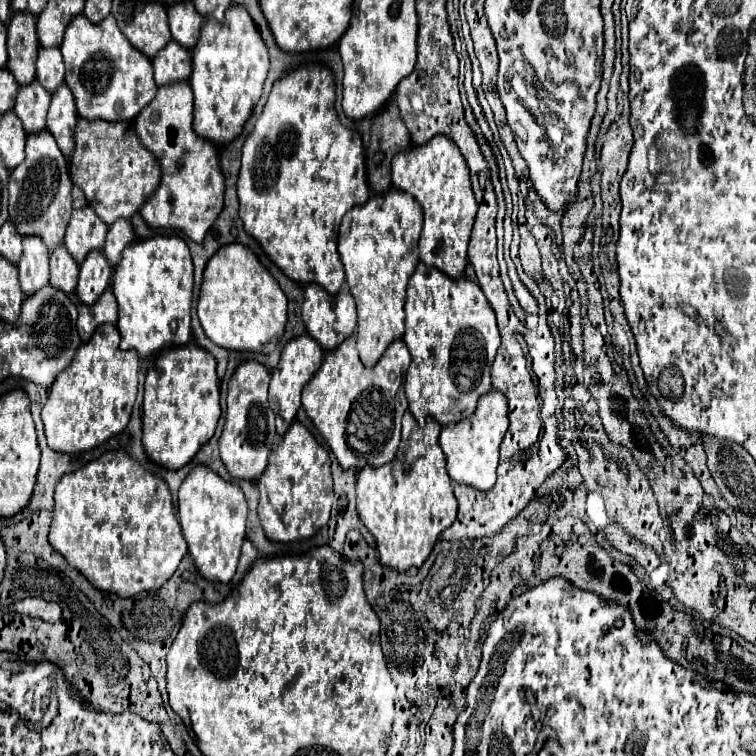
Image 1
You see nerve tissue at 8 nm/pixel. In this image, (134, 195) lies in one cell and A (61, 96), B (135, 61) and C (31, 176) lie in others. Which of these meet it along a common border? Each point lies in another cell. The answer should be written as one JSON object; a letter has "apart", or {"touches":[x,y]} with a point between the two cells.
{"A":{"touches":[73,139]},"B":{"touches":[105,120]},"C":{"touches":[69,174]}}

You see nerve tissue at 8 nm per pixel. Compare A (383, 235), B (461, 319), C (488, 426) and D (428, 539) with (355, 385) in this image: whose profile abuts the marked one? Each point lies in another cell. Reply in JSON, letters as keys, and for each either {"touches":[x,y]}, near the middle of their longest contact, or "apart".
{"A":{"touches":[381,357]},"B":{"touches":[406,372]},"C":"apart","D":{"touches":[396,450]}}

